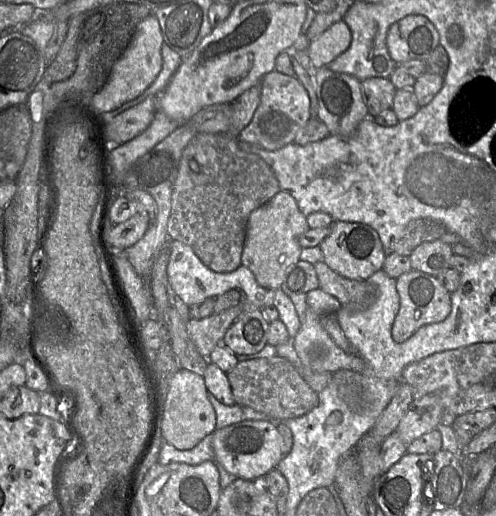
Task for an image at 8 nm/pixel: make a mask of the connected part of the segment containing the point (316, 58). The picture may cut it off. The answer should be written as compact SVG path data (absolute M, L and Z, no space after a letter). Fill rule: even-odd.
M343 21L334 23L308 45L309 57L314 70L326 67L351 44L352 34Z

